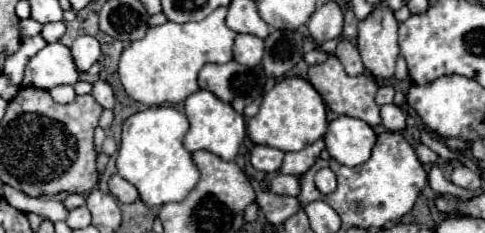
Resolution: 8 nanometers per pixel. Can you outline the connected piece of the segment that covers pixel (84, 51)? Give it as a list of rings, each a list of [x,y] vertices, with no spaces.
[[[80,36],[74,40],[74,44],[70,46],[74,64],[78,72],[88,72],[88,68],[98,60],[100,56],[100,44],[94,36]]]

